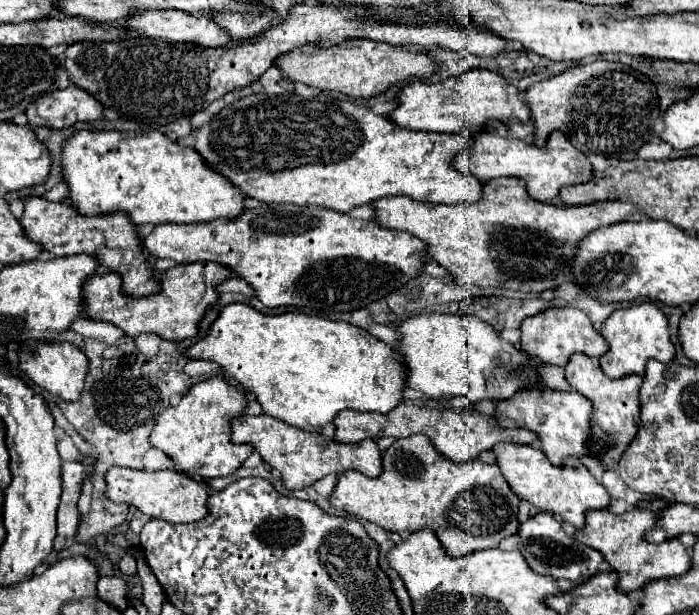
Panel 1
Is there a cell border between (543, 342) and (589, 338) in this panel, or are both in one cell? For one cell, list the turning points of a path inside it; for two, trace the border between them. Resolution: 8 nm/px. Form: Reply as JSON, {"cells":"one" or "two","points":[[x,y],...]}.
{"cells":"one","points":[[565,327]]}

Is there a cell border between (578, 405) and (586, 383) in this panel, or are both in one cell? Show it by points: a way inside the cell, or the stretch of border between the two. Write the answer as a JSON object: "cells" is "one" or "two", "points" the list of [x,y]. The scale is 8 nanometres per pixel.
{"cells":"two","points":[[572,389],[586,396],[594,407],[594,415],[591,421],[593,438],[590,440],[592,456]]}

